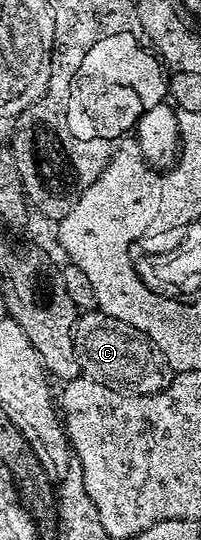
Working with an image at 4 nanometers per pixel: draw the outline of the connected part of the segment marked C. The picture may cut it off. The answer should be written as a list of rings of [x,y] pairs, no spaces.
[[[86,311],[79,316],[74,325],[74,355],[78,359],[79,370],[85,376],[96,383],[104,383],[104,387],[109,389],[139,397],[164,391],[175,375],[168,359],[164,359],[164,351],[160,351],[148,335],[101,311]]]

